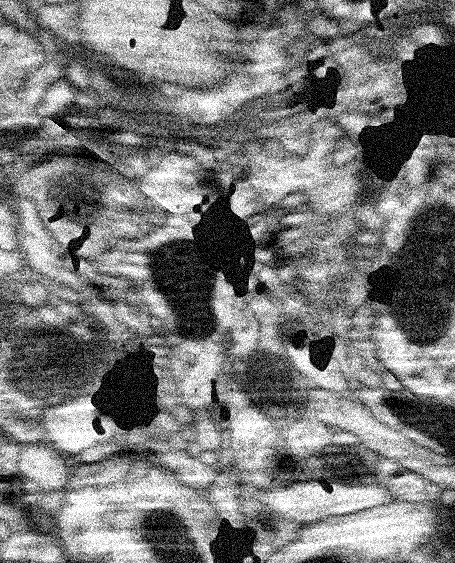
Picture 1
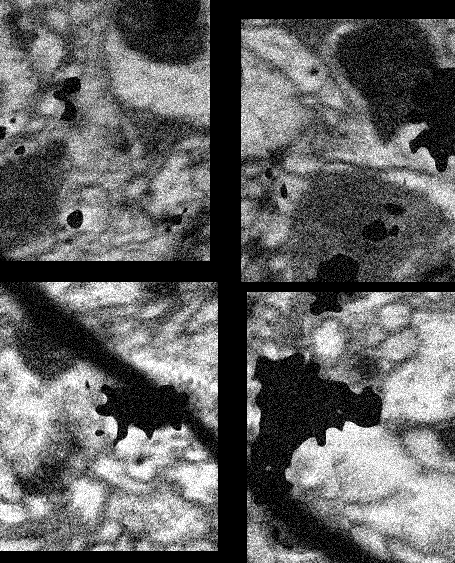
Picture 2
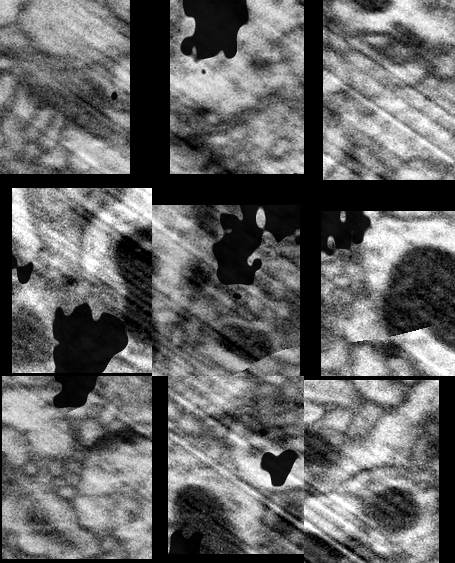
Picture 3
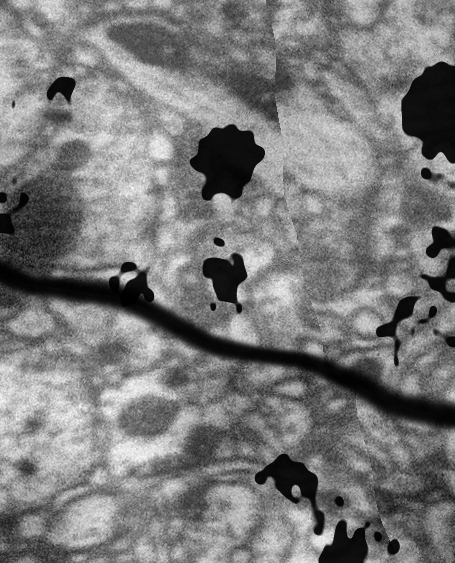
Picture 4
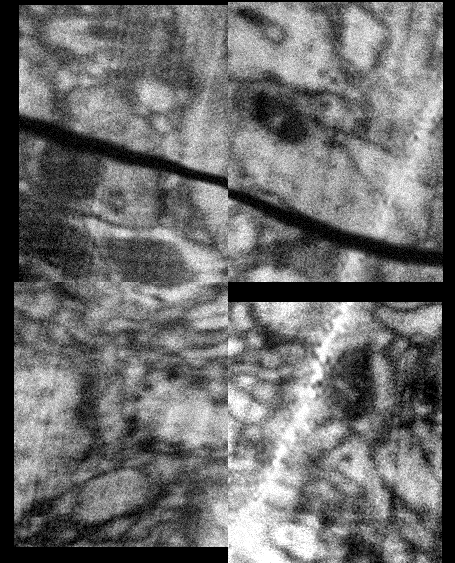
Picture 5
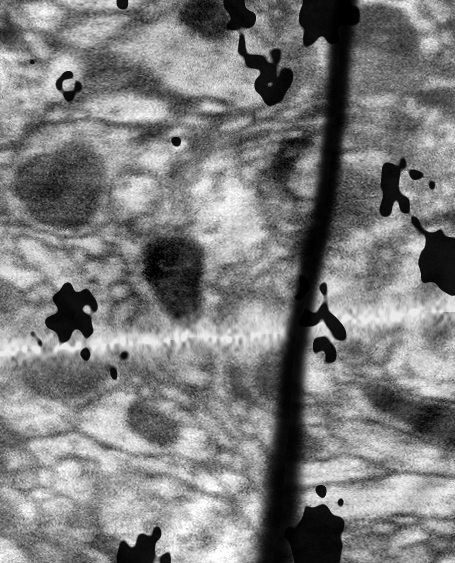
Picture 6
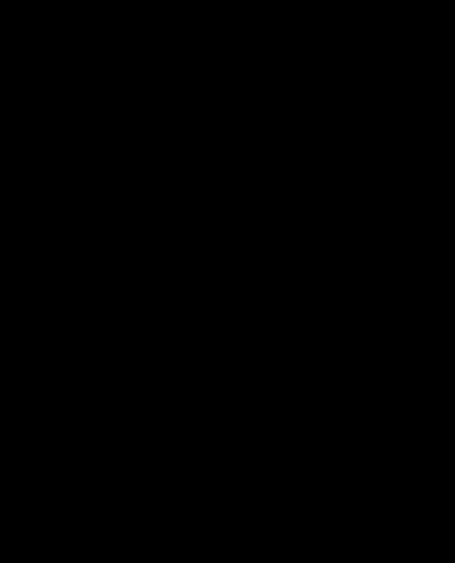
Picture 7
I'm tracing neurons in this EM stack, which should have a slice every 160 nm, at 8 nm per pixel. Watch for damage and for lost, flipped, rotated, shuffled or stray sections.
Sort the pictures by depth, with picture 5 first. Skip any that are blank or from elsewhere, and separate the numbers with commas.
5, 4, 2, 6, 1, 3

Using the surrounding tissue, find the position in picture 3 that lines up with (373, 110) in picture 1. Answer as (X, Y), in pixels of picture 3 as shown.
(380, 129)

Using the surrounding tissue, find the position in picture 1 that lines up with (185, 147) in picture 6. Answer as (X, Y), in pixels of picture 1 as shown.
(159, 141)

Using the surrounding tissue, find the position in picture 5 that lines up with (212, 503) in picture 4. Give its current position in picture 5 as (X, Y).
(213, 484)

